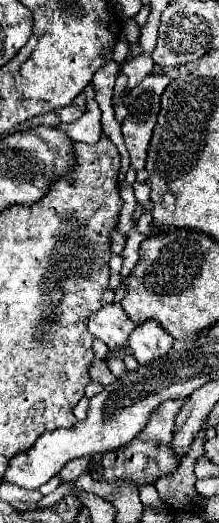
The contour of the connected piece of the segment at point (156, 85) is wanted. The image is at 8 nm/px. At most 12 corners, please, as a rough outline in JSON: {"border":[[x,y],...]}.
{"border":[[150,74],[126,96],[122,134],[144,170],[168,76]]}

